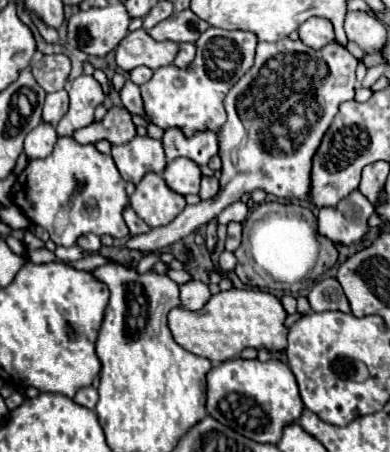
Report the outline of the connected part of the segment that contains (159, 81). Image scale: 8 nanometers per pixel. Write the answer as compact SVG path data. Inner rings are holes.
M207 28L201 38L197 40L197 56L187 68L177 68L175 64L161 66L153 72L153 78L145 84L141 84L141 98L145 104L145 114L151 122L155 122L159 128L169 130L169 128L181 128L185 136L193 136L193 132L219 132L227 120L225 114L225 96L229 88L253 66L255 60L255 48L257 48L257 36L253 32L243 32L243 30L221 30L221 28ZM215 68L219 68L225 74L215 74Z

